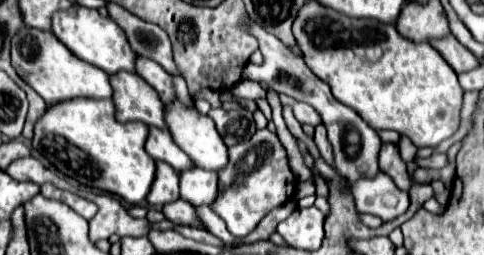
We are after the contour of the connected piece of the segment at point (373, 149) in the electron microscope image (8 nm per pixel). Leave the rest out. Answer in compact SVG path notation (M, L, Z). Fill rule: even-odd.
M251 22L245 26L245 30L249 34L253 34L259 42L259 50L265 56L263 66L253 66L249 64L245 68L245 76L249 80L263 80L267 82L277 94L287 94L289 98L297 100L297 102L305 102L309 106L313 106L317 110L317 114L321 116L323 126L327 128L327 138L333 146L333 154L335 154L335 168L341 176L349 178L349 180L357 180L361 176L373 176L377 174L379 166L377 166L377 156L379 156L379 148L381 148L381 138L379 134L349 106L345 106L343 102L339 102L333 94L331 88L319 80L303 62L303 58L289 50L287 46L283 46L277 38L273 38L273 34L265 32L259 24Z

